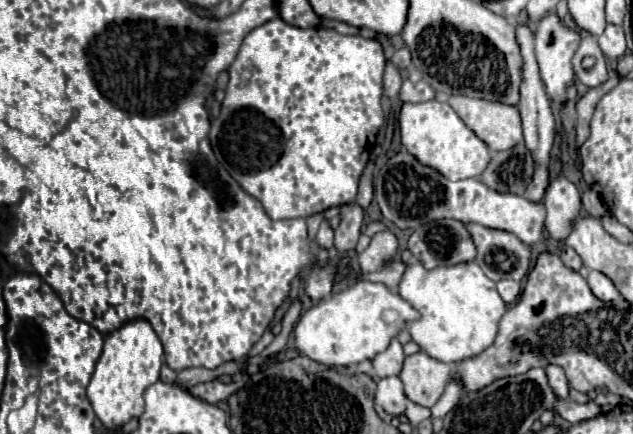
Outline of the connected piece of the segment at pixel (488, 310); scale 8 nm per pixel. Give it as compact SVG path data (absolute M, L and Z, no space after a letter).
M420 262L410 264L398 286L400 296L410 302L422 316L418 322L410 322L408 330L412 340L432 358L452 364L484 352L496 338L498 322L506 312L506 302L476 262L464 262L456 266L438 266L426 270Z

